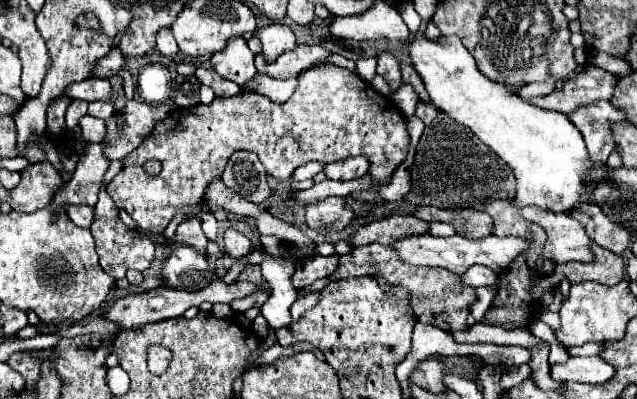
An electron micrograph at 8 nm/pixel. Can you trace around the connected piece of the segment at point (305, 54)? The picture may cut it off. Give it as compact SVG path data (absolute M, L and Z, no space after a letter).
M297 46L295 50L281 54L277 58L277 62L271 62L271 64L265 62L263 54L257 54L255 66L257 66L257 72L261 72L261 74L269 74L271 78L285 80L285 78L293 78L293 76L301 74L311 64L315 64L317 60L323 60L327 56L329 56L329 52L323 50L321 46Z

